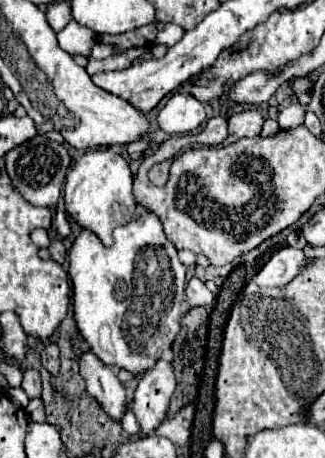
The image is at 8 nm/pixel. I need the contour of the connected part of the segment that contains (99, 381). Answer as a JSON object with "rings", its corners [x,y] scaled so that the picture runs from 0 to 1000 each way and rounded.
{"rings":[[[289,771],[246,775],[246,814],[265,828],[265,854],[289,867],[345,919],[375,919],[394,884],[388,849],[363,828],[363,810],[320,797]]]}

